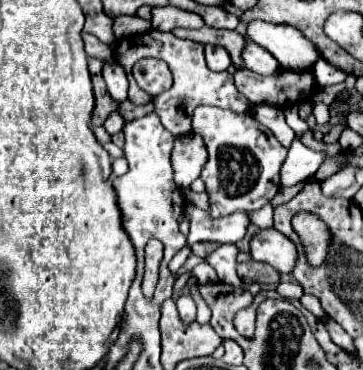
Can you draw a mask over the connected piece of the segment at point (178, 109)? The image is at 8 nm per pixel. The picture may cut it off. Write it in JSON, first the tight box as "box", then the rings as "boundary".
{"box":[114,30,248,136],"boundary":[[[150,30],[146,34],[136,34],[136,36],[126,36],[118,40],[118,50],[114,50],[116,54],[116,62],[124,66],[128,80],[130,80],[130,92],[128,92],[128,100],[132,104],[144,104],[148,102],[148,94],[138,88],[134,76],[132,76],[132,66],[140,60],[140,58],[160,58],[168,64],[172,76],[174,76],[174,84],[170,90],[158,94],[158,102],[156,102],[156,114],[160,116],[164,128],[174,134],[174,136],[182,136],[190,132],[190,120],[192,120],[192,112],[196,106],[200,104],[208,104],[208,106],[218,106],[218,108],[228,108],[234,112],[246,112],[248,110],[248,102],[244,100],[244,96],[240,96],[240,92],[234,86],[234,80],[228,72],[224,72],[224,76],[218,76],[216,72],[212,72],[206,62],[204,62],[204,46],[192,40],[180,40],[176,36],[172,36],[170,32],[160,32],[160,30]]]}

